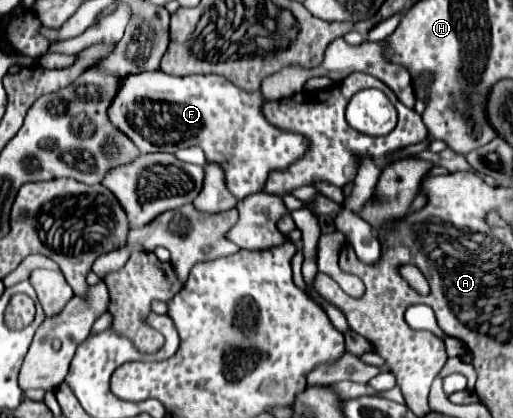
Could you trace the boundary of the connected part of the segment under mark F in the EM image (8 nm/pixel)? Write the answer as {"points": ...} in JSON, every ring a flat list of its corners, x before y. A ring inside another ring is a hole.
{"points":[[147,70,121,78,119,92,113,98,107,116,113,128,119,128,119,132,123,132,141,152,177,152,181,148,201,146,209,162,221,164,225,168,227,188,231,190,231,194,237,200,243,200,249,194,263,190,271,170,287,168,307,150,307,140,303,140,303,136,283,132,271,126,261,114,261,104,263,104,261,92,249,94,245,90,239,90,223,76,195,74,195,76,179,78,165,74,161,70,151,70,151,72]]}

